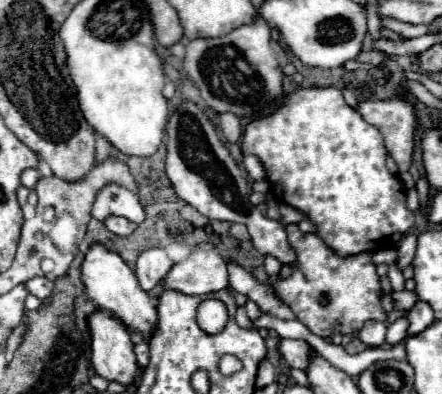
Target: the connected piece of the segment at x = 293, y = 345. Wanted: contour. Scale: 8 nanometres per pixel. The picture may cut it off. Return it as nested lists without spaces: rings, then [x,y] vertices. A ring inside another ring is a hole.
[[[282,340],[280,342],[280,354],[286,358],[286,362],[292,368],[308,370],[308,364],[314,358],[316,350],[306,340]]]

